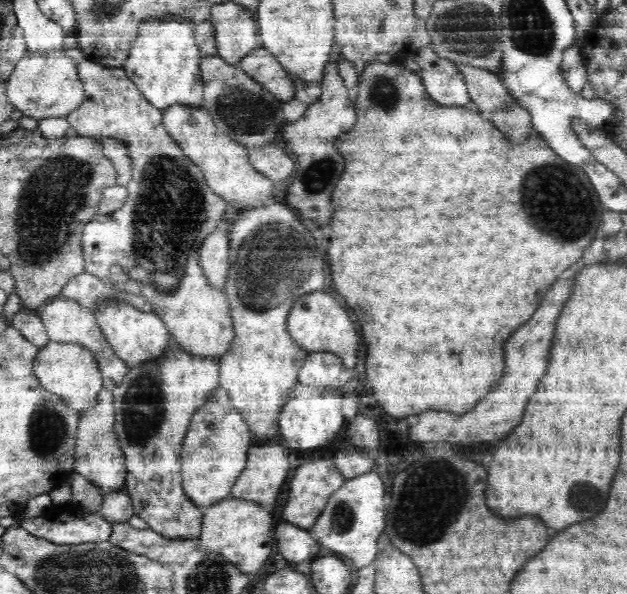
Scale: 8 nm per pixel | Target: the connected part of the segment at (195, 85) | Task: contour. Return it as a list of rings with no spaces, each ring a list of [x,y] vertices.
[[[176,18],[145,19],[139,27],[138,39],[131,45],[129,57],[122,68],[129,79],[135,83],[143,97],[156,109],[167,110],[172,106],[186,106],[203,108],[204,83],[200,70],[200,59],[203,57],[201,50],[197,48],[194,37],[195,23],[186,23]]]

